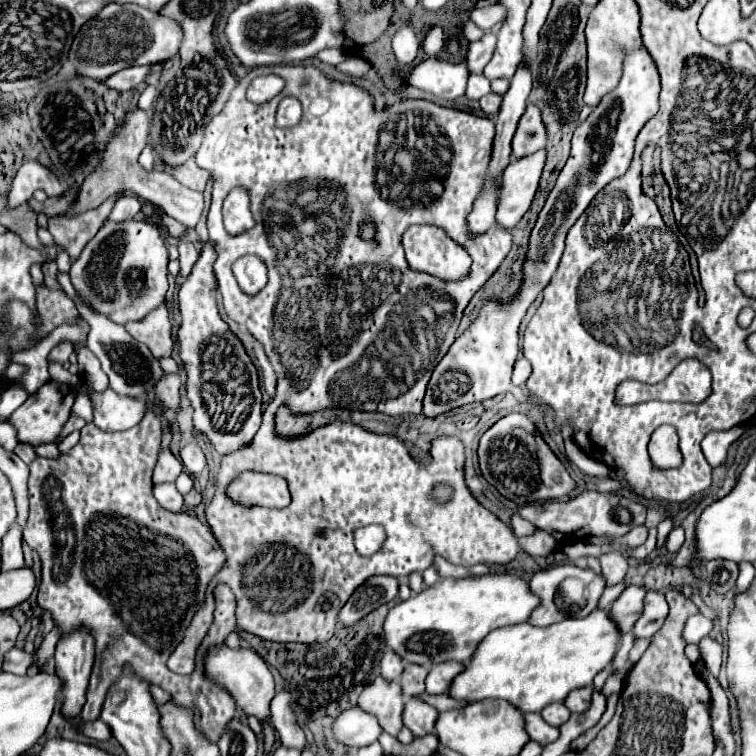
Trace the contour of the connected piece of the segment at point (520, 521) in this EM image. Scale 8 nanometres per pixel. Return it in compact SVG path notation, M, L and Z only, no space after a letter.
M515 512L512 516L511 526L518 537L532 535L537 529L532 523L524 520L518 512Z

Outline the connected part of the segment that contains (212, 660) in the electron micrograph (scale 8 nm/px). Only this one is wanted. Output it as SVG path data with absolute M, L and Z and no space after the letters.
M227 645L209 647L203 659L205 675L235 699L237 707L241 707L247 715L255 715L257 719L269 719L269 703L271 703L271 687L273 687L273 675L265 661L253 651L253 649L231 649Z

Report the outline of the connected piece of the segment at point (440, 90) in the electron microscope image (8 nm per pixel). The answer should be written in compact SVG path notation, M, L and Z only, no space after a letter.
M427 59L413 69L411 85L439 99L455 101L465 95L467 77L469 77L469 71L465 63L455 65L449 61Z

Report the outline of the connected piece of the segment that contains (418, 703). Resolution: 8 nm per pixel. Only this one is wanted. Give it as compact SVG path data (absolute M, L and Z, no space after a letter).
M409 699L403 711L403 725L413 733L413 737L425 737L435 731L437 711L421 699Z

